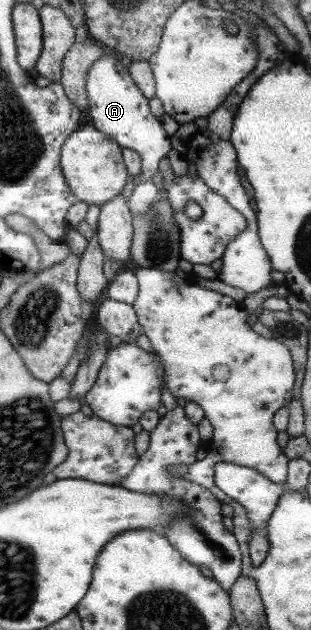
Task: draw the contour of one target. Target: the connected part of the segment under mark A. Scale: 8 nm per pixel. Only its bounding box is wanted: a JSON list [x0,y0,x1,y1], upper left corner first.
[89,53,170,214]

